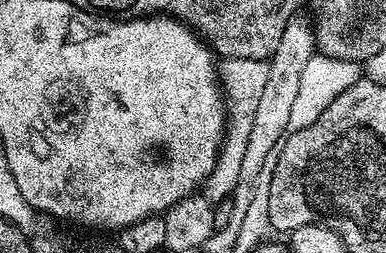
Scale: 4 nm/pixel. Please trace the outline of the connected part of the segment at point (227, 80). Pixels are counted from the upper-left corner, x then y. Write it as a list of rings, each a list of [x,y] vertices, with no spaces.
[[[253,58],[224,59],[221,64],[221,87],[226,103],[229,105],[229,127],[221,155],[215,159],[213,170],[205,185],[205,195],[212,205],[226,201],[236,191],[238,174],[241,173],[241,162],[245,157],[245,148],[249,143],[250,130],[253,129],[254,115],[257,112],[258,99],[268,81],[270,66],[266,60]]]

